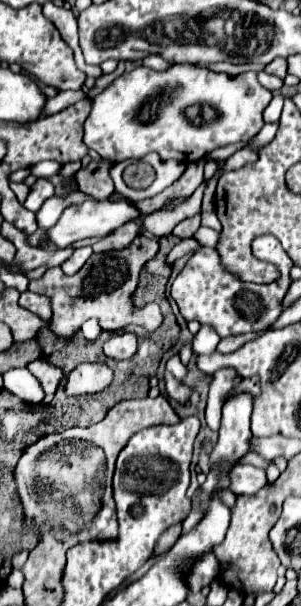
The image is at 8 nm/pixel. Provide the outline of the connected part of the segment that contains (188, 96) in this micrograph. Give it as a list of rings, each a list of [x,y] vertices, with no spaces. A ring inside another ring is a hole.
[[[175,64],[167,72],[155,72],[151,68],[139,66],[133,72],[117,76],[103,92],[93,98],[93,108],[83,124],[83,141],[88,148],[95,150],[101,158],[111,162],[123,162],[129,158],[141,158],[149,152],[157,152],[161,158],[175,158],[181,162],[197,162],[215,148],[235,144],[241,140],[251,140],[263,128],[263,110],[271,100],[271,92],[257,82],[255,72],[245,72],[235,78],[227,74],[209,72],[207,68],[191,64]],[[157,102],[155,116],[139,116],[145,104]],[[195,106],[209,106],[215,112],[215,120],[205,124],[193,124],[187,118],[187,110]]]

